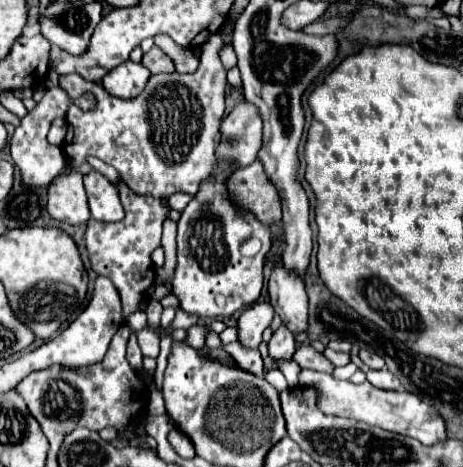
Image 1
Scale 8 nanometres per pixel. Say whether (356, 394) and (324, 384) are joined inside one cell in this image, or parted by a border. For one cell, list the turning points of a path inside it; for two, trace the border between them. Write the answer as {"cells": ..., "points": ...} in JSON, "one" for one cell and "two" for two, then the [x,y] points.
{"cells":"one","points":[[340,394]]}

